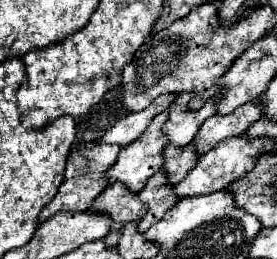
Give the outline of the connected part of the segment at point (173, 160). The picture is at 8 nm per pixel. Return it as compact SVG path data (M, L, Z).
M193 142L187 144L187 146L183 146L183 148L167 144L165 150L163 150L163 168L161 170L165 172L167 182L171 186L175 186L197 164L197 160L199 160L199 156L195 154Z

